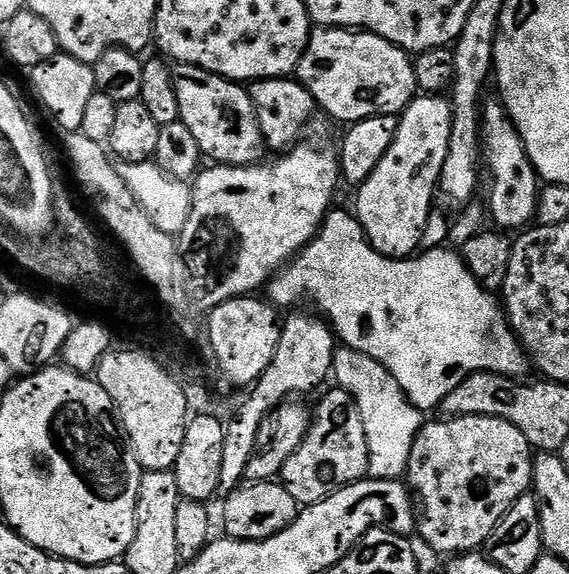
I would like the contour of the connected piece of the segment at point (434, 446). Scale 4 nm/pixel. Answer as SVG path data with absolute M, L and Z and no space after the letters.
M455 415L440 417L434 423L426 422L411 445L411 461L407 483L419 510L416 512L416 534L433 551L444 557L468 555L484 548L485 542L495 533L499 521L519 501L530 494L533 485L533 460L535 452L527 437L499 417L486 415Z

